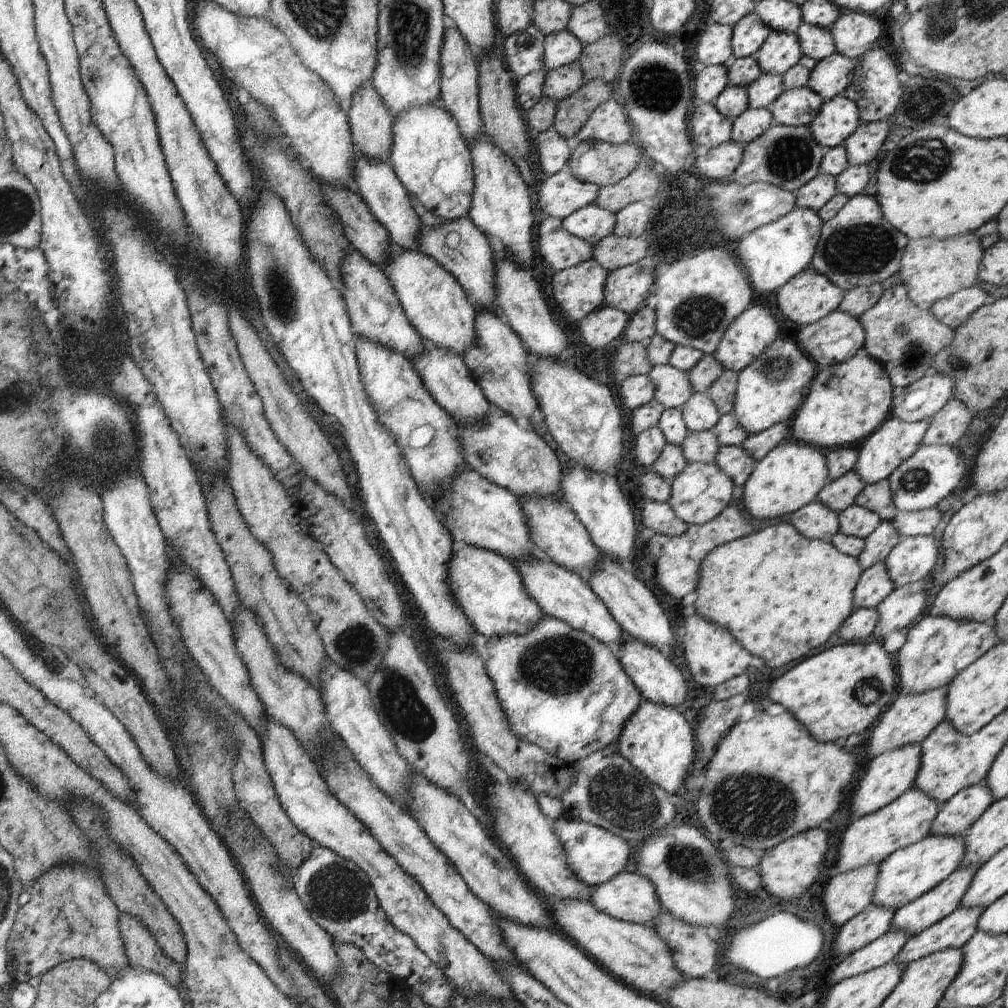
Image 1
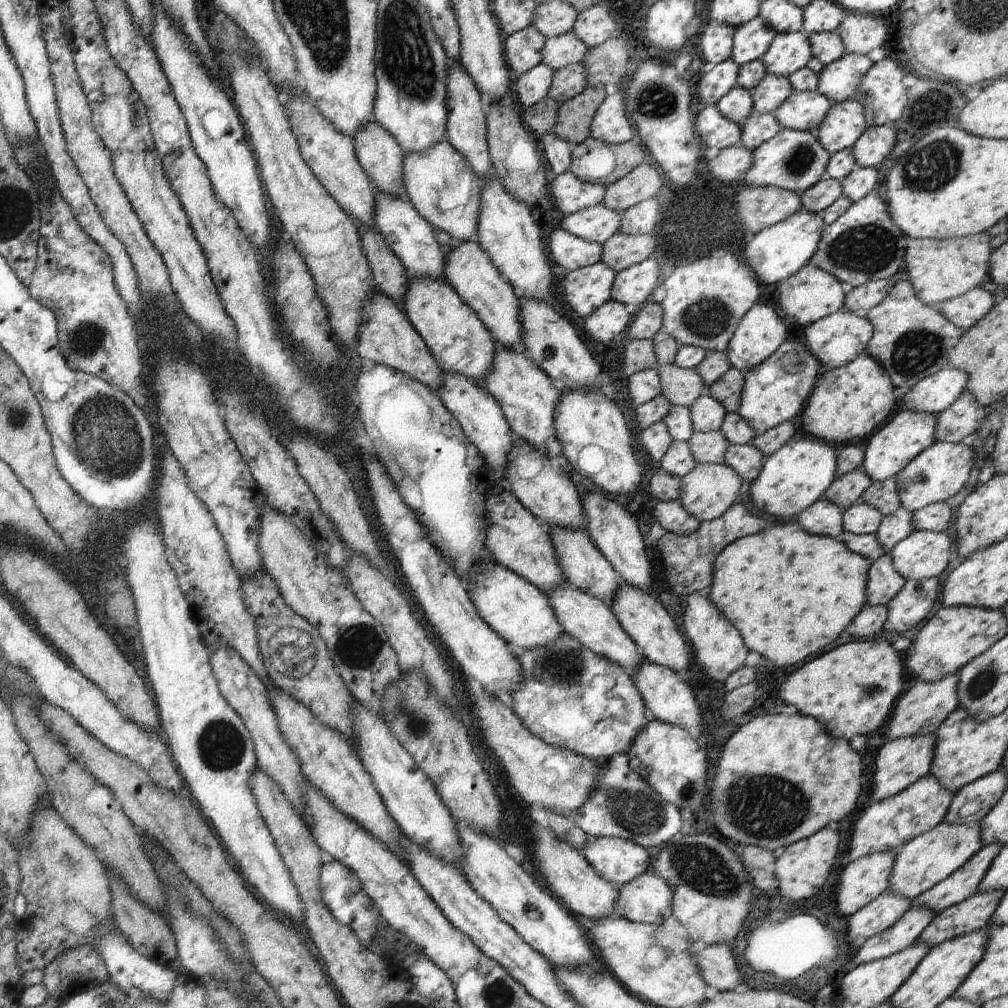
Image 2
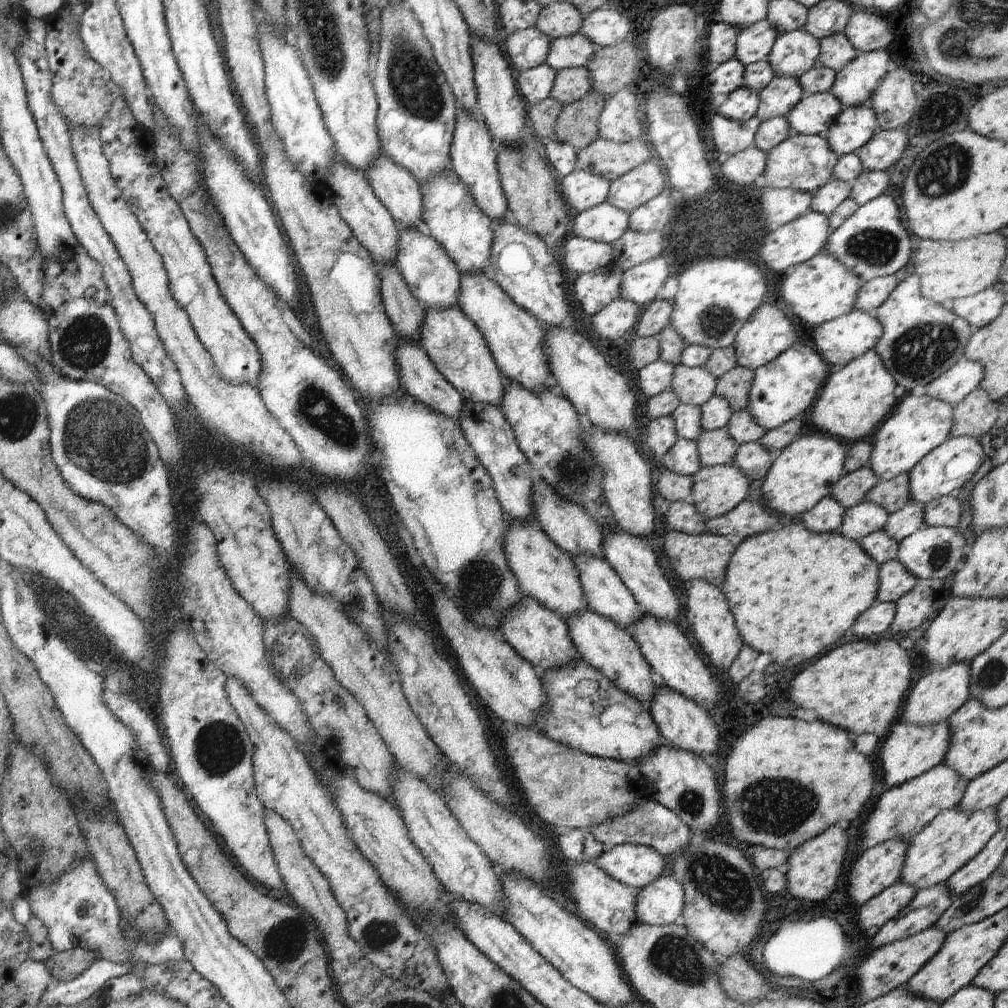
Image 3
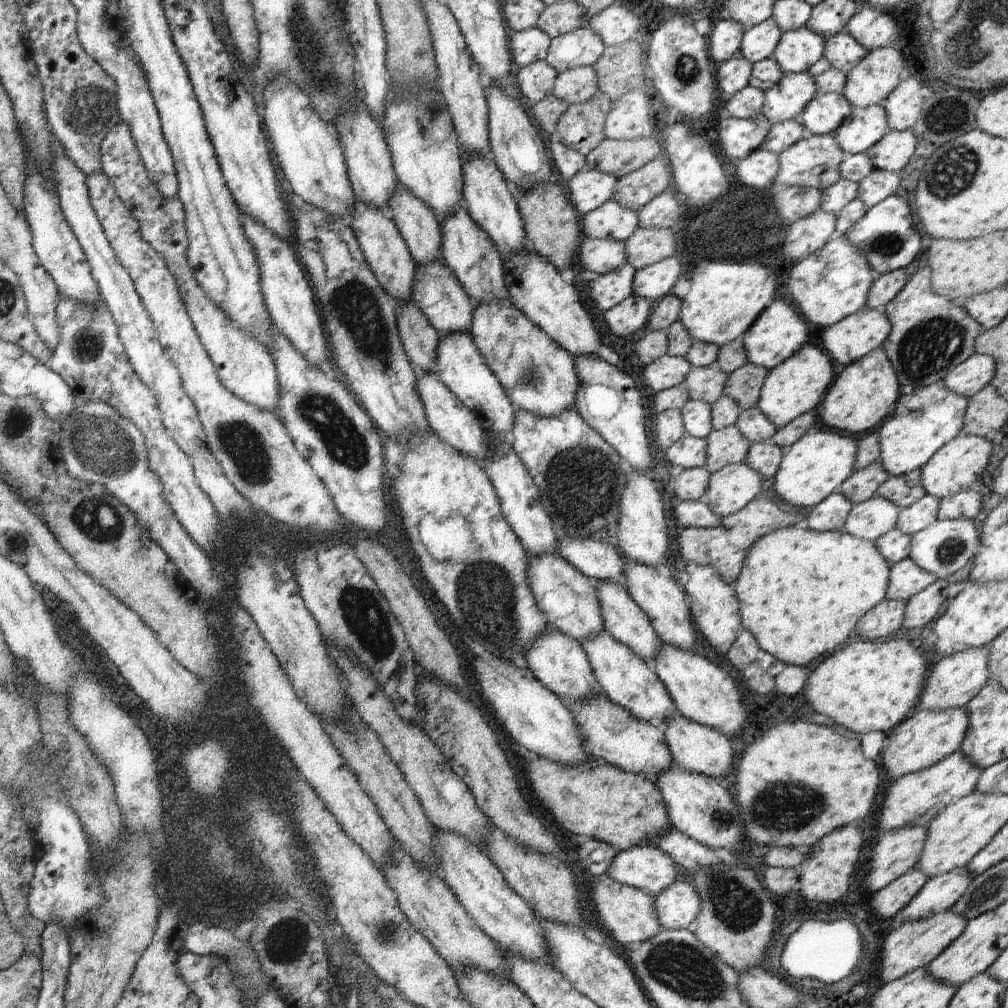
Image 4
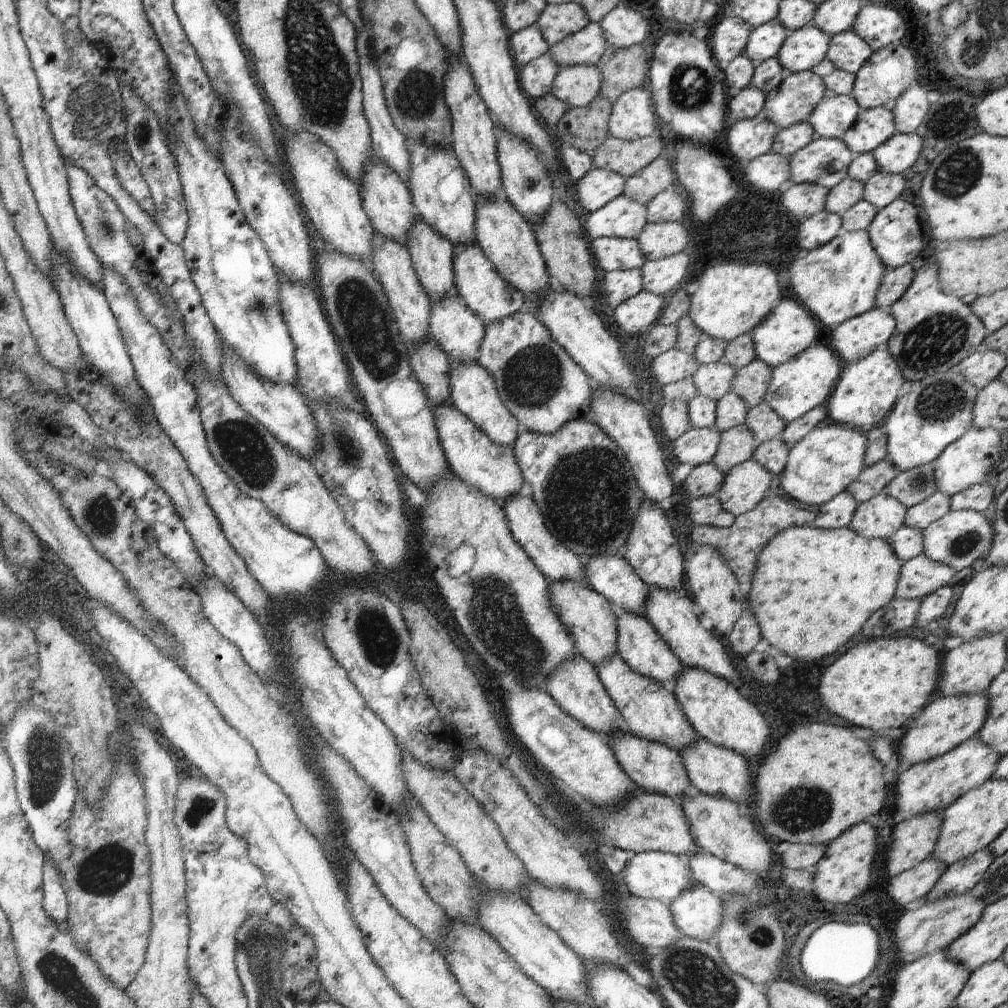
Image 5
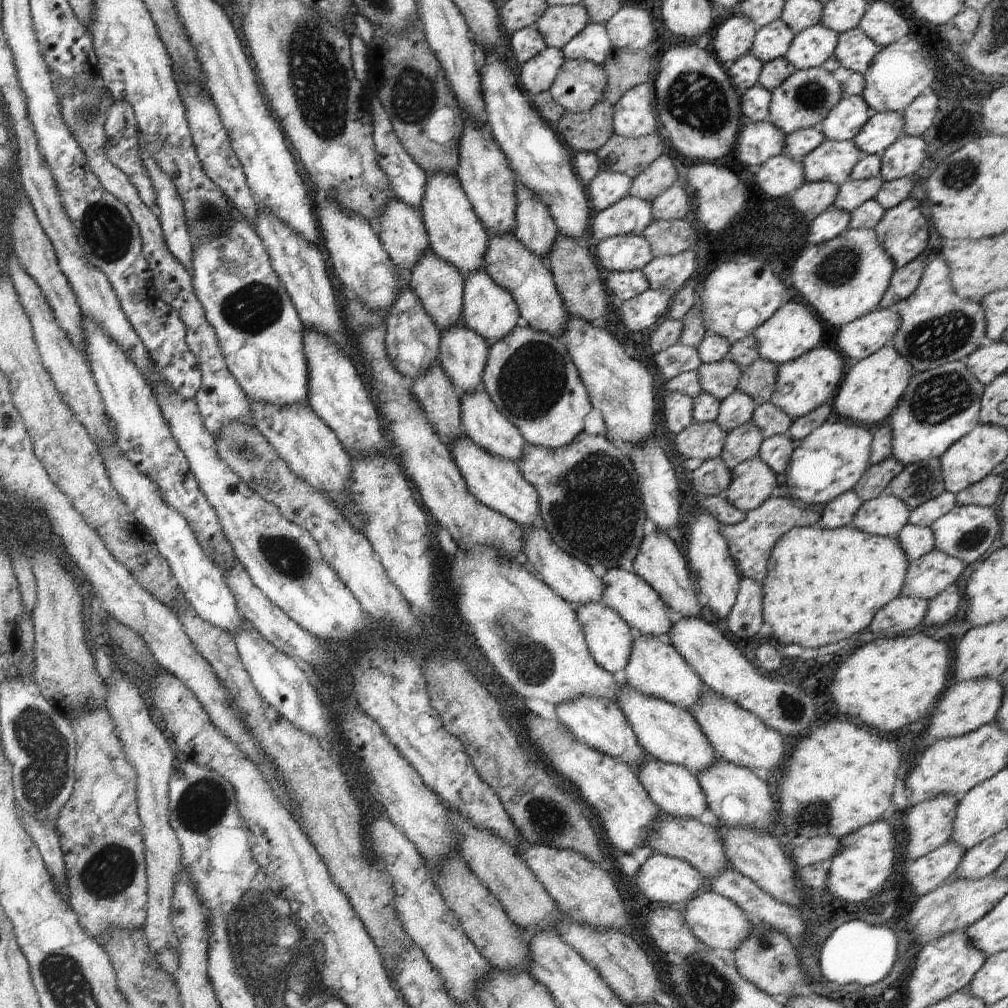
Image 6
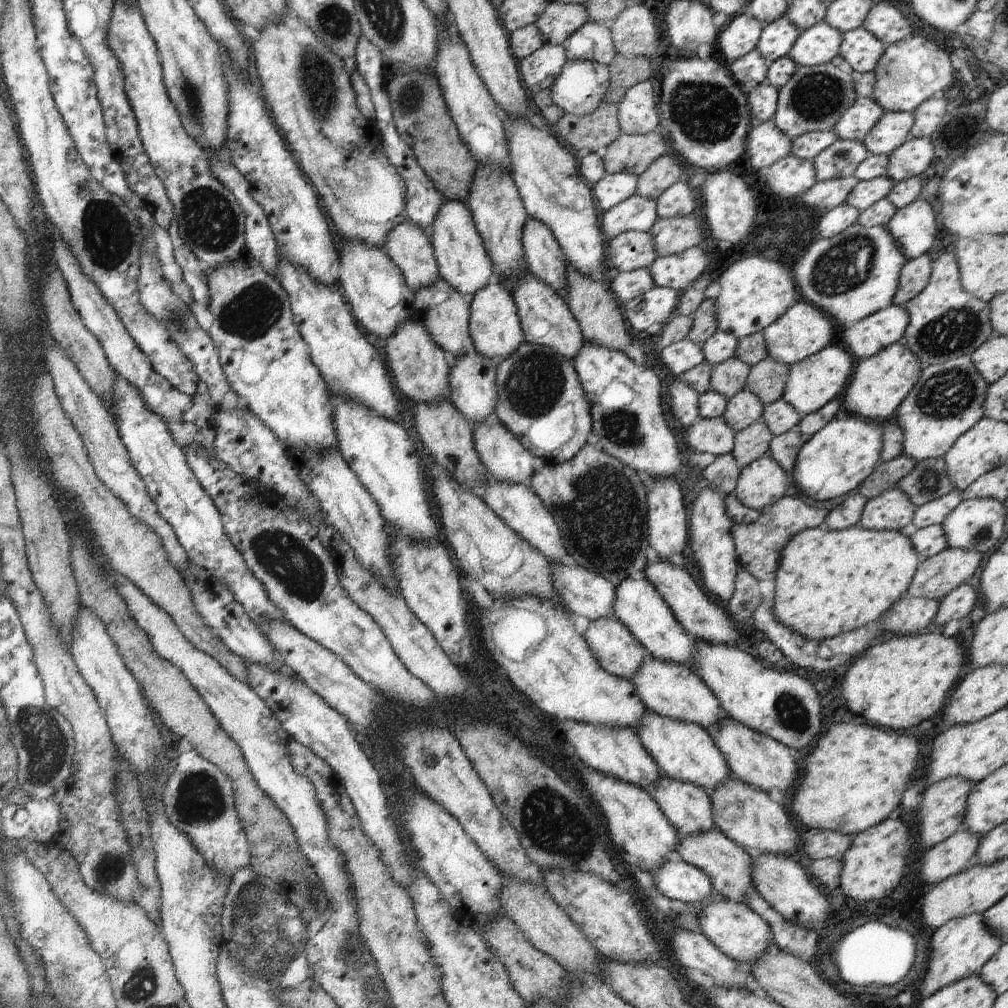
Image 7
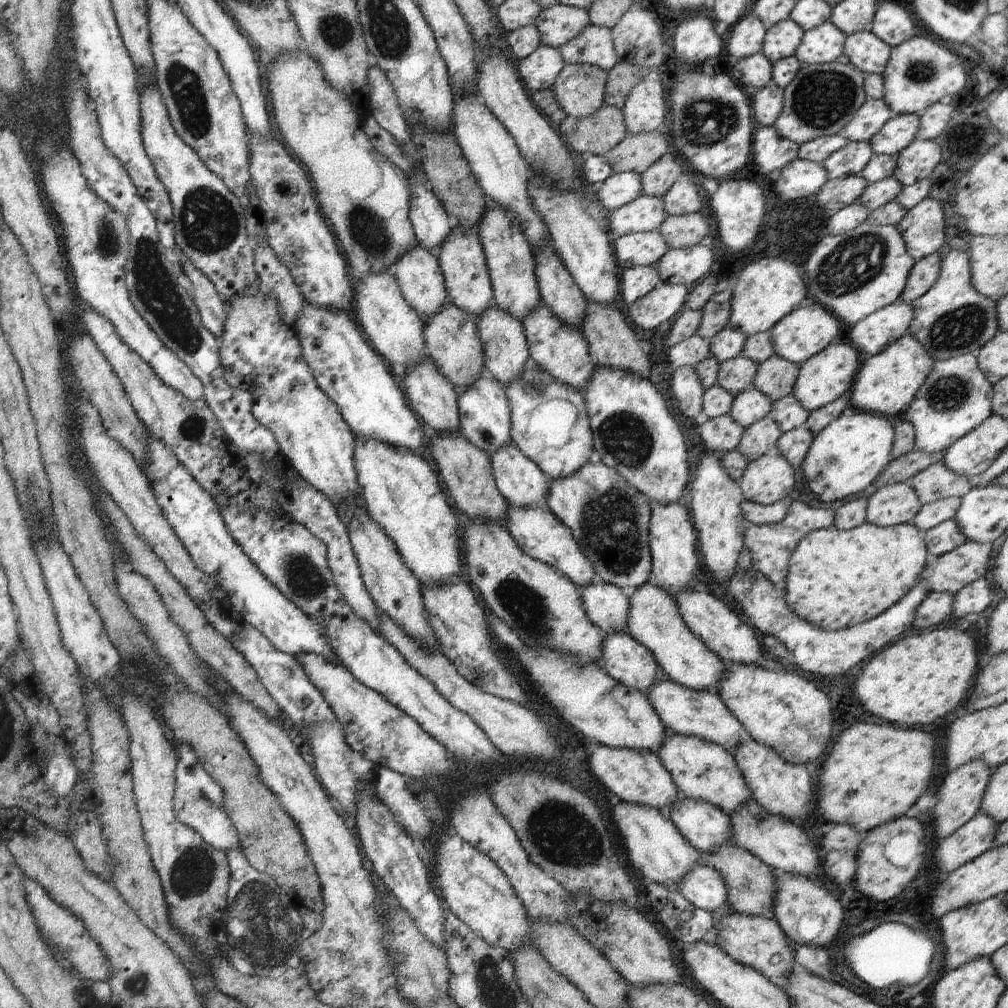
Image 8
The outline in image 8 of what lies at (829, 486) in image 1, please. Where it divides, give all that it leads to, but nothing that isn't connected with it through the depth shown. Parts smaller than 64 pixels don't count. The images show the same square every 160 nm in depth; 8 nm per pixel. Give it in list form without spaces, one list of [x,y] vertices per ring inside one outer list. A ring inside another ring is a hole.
[[[915,449],[896,460],[892,459],[892,462],[882,470],[882,473],[876,478],[873,485],[876,489],[880,489],[895,483],[905,483],[906,480],[919,474],[928,466],[942,461],[944,455],[944,451],[937,454],[928,454],[928,452]]]

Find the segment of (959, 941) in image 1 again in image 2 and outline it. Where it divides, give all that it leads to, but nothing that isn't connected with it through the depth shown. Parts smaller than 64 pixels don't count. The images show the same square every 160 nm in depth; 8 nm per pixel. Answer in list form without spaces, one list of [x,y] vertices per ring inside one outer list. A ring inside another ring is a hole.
[[[992,890],[982,894],[977,892],[967,900],[946,908],[924,928],[917,942],[924,942],[934,947],[946,940],[982,930],[994,916],[1004,893],[1004,890]]]

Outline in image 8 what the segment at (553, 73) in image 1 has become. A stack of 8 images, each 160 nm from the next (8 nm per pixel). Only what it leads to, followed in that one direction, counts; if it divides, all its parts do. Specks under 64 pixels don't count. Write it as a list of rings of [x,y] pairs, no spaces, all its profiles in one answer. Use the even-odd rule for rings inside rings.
[[[570,64],[558,74],[553,92],[566,115],[590,117],[605,105],[607,72],[590,64]]]

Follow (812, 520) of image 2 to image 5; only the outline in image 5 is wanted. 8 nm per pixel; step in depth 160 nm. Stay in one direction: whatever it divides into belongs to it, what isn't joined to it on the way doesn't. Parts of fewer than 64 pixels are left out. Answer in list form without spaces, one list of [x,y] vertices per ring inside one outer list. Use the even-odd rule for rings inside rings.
[[[847,490],[838,493],[828,502],[821,504],[812,527],[819,529],[848,527],[856,509],[857,502]]]

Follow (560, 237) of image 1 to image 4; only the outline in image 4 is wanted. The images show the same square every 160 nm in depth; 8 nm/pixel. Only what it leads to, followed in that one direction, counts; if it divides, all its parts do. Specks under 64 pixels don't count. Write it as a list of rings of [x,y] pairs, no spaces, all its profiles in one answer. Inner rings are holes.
[[[584,237],[577,258],[580,270],[606,274],[627,263],[625,241]]]

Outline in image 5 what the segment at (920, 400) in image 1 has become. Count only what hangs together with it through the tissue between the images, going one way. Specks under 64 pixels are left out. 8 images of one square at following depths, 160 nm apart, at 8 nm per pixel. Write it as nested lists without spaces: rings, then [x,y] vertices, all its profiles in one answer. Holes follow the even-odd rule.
[[[988,349],[986,352],[976,351],[962,359],[954,366],[971,385],[982,390],[1004,370],[1007,360],[1000,351]]]

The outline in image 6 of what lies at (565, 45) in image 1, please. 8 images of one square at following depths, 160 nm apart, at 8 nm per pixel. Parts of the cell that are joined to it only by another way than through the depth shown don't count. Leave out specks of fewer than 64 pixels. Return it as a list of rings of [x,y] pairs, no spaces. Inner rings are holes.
[[[589,23],[564,46],[562,53],[566,60],[584,60],[596,65],[606,65],[612,50],[605,26]]]

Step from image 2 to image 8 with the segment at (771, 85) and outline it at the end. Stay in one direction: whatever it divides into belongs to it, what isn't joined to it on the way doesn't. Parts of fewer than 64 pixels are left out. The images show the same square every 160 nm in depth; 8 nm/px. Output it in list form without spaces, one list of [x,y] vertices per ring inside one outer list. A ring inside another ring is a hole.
[[[837,61],[802,68],[783,90],[783,110],[774,122],[775,130],[798,146],[816,138],[839,135],[868,98],[864,93],[866,76],[852,63],[842,65]]]

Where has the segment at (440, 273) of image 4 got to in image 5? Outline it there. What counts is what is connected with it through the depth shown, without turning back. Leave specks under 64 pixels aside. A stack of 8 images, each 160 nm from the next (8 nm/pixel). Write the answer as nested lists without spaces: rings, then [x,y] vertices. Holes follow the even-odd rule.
[[[446,295],[439,301],[431,301],[429,329],[437,345],[445,351],[450,360],[476,361],[479,346],[484,338],[485,322],[478,313],[471,311],[458,295]]]

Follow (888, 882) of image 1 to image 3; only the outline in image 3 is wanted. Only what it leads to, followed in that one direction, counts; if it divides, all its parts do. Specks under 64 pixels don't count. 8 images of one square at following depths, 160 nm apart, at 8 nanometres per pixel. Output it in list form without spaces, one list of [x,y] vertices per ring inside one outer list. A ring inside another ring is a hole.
[[[958,808],[943,810],[923,829],[908,839],[901,878],[907,885],[922,890],[945,883],[988,844],[1000,828],[996,808],[968,813]]]

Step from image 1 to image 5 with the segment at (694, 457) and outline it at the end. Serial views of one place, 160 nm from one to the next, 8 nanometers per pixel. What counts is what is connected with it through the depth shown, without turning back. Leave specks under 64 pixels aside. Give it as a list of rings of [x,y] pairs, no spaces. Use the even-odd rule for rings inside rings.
[[[745,424],[720,432],[719,435],[719,450],[716,451],[711,463],[723,473],[753,458],[759,442]]]

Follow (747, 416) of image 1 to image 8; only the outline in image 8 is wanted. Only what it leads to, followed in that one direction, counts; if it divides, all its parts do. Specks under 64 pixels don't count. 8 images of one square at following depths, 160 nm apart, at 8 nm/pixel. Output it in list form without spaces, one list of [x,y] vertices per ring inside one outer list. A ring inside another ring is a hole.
[[[838,341],[831,343],[800,366],[792,395],[809,412],[835,402],[840,396],[847,395],[851,391],[858,374],[858,366],[860,366],[859,356],[860,353],[849,344]]]

